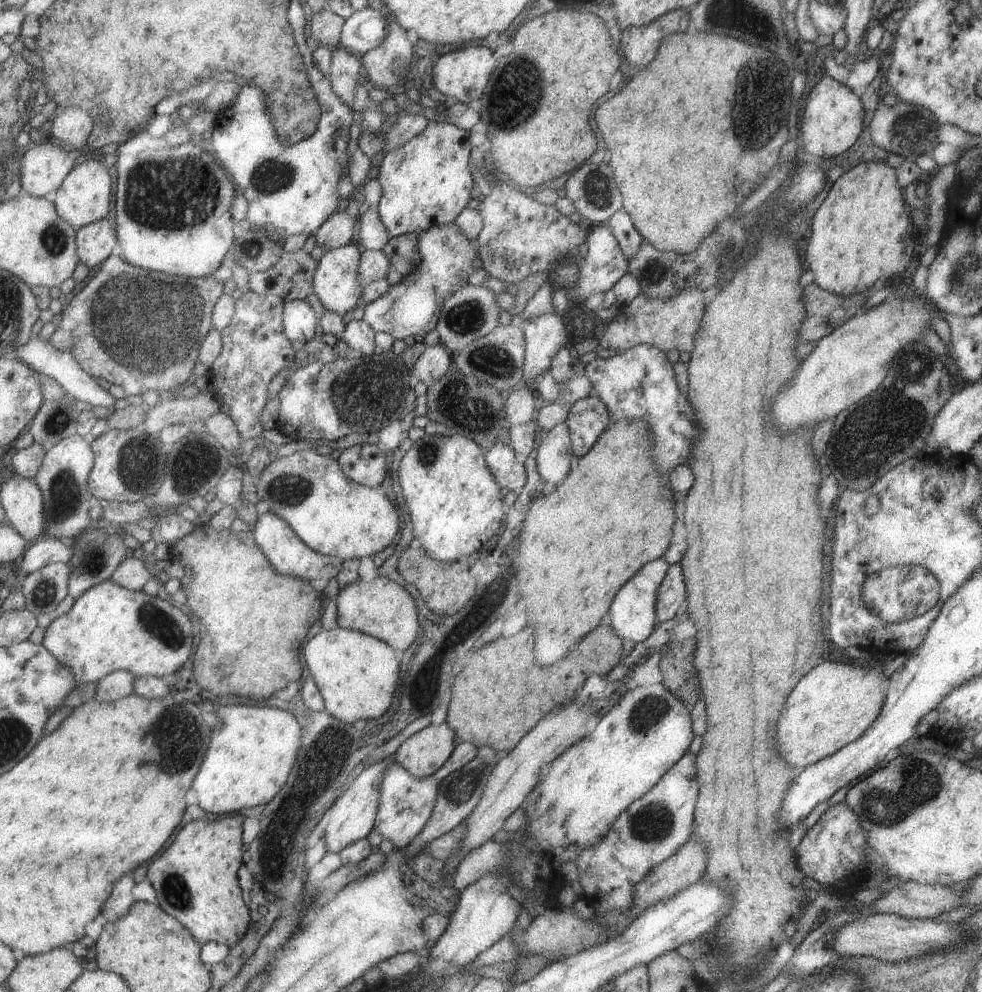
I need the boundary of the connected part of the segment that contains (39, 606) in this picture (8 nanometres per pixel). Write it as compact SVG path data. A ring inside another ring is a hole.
M49 563L28 575L21 587L26 608L37 616L58 615L57 607L70 594L71 571L69 563Z

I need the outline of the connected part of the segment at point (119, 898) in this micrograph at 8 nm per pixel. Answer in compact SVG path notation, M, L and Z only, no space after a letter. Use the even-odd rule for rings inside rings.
M133 873L126 874L120 881L116 882L112 896L105 901L102 915L104 919L115 922L131 912L131 907L136 901L133 894L135 888Z

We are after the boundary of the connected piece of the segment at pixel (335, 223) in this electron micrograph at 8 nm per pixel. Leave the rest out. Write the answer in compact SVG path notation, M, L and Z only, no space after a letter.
M343 209L337 211L315 232L318 246L326 252L353 242L357 223L357 218L351 218Z

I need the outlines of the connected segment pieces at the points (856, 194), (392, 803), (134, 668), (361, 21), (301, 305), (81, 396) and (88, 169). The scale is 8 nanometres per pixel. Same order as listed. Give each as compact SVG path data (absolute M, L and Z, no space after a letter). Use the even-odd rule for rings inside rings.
M885 161L859 162L859 164L841 174L841 176L831 184L827 195L813 215L813 222L811 222L813 232L811 232L811 238L809 238L807 252L805 252L805 264L807 264L809 270L813 270L813 274L815 274L815 284L817 284L817 286L821 286L821 288L829 290L829 292L838 294L839 296L857 294L872 287L878 278L889 278L892 280L893 275L898 275L906 268L911 257L911 250L913 250L913 224L907 210L907 204L902 195L902 189L895 179L894 169L889 167Z
M460 743L449 760L435 773L428 777L417 777L409 772L403 765L395 762L385 775L381 785L382 799L380 812L376 818L377 832L383 838L393 842L395 848L405 849L413 839L426 827L432 817L440 794L440 786L444 780L458 770L468 765L478 757L479 748L475 743Z
M112 578L107 579L105 582L94 586L92 589L89 589L87 592L84 592L73 605L73 608L64 615L57 616L57 618L51 622L47 627L45 632L45 637L43 639L43 644L50 650L52 653L60 659L65 666L70 666L76 679L79 683L98 683L102 678L109 676L112 672L115 671L129 671L132 672L136 677L142 676L156 676L161 677L165 674L173 674L177 672L179 668L183 668L183 664L191 658L193 654L193 648L195 648L195 640L193 640L193 624L191 624L191 618L177 606L173 606L171 602L167 600L161 600L161 598L156 595L149 595L140 591L134 591L130 588L121 586L119 583L116 583Z
M366 6L346 19L341 46L351 52L362 52L364 55L379 48L389 33L390 24L385 14Z
M291 299L284 304L284 327L290 339L309 342L319 325L320 318L307 299Z
M38 335L33 336L31 341L21 345L13 354L37 373L47 374L58 380L62 384L62 387L65 388L67 394L73 396L76 400L89 402L93 406L114 408L114 412L116 411L115 402L117 400L115 396L105 390L105 388L101 388L96 379L82 369L82 366L71 351L58 349L50 341L50 338L46 340Z
M95 158L94 161L81 161L69 173L61 188L51 197L56 204L57 212L77 230L114 215L115 179L101 161L102 158Z

